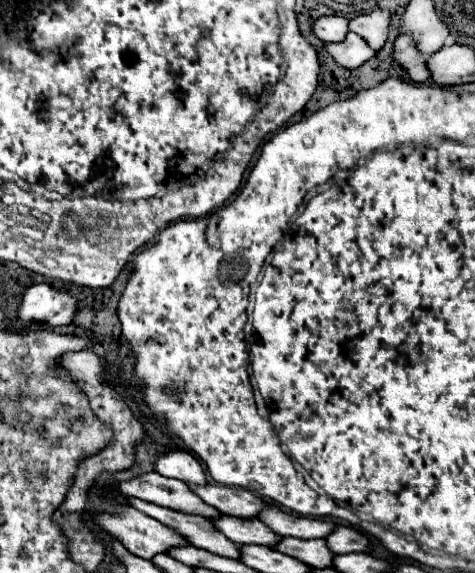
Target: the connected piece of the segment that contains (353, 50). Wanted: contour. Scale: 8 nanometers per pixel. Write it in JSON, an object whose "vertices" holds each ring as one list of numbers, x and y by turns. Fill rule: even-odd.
{"vertices":[[348,32,346,40,344,42,338,42,338,44,326,44,324,42,324,48,328,50,328,54,334,58,334,62,342,68,348,68,348,70,354,70,358,66,362,66,366,60,370,60,376,52,354,32]]}

